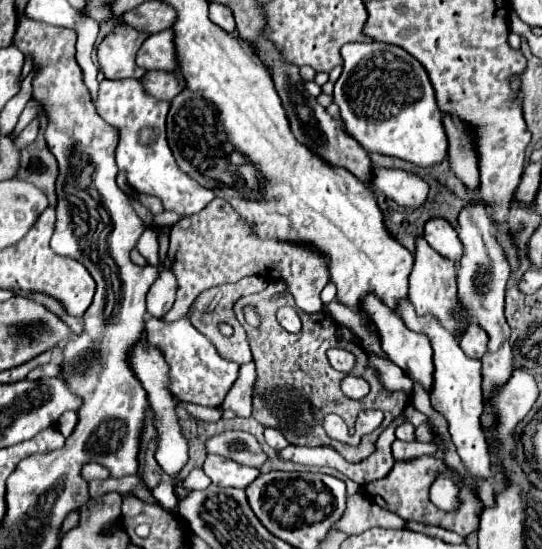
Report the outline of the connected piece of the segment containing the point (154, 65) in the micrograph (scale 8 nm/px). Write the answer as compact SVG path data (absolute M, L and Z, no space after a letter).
M171 29L151 35L137 53L137 65L147 71L151 71L151 69L177 71L179 61L175 57L173 39L175 39L175 33L171 33Z

